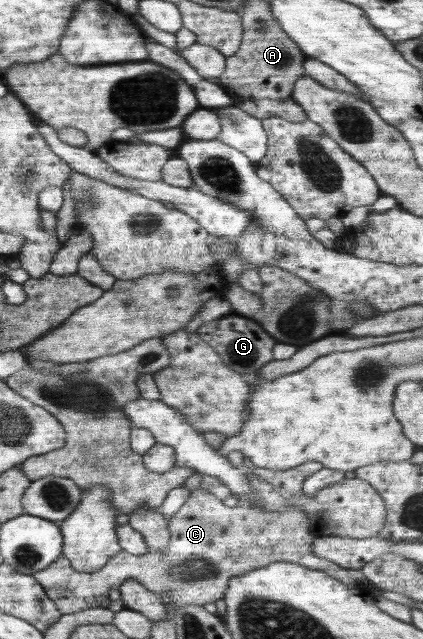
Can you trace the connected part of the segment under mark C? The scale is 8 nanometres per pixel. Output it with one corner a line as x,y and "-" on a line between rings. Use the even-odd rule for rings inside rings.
202,488
192,490
186,502
170,518
167,529
170,540
164,551
146,554
131,554
120,550
113,555
102,569
86,573
74,569
70,560
60,556
46,569
33,573
36,581
45,589
46,595
57,605
61,614
76,613
85,609
96,608
100,598
108,598
110,589
119,589
126,580
135,579
143,583
150,591
157,593
166,605
200,605
218,601
223,597
231,577
246,573
254,568
267,566
275,561
297,563
308,568
325,571
330,577
344,585
365,583
365,575
361,569
343,568
329,559
317,556
312,551
314,535
308,531
310,522
302,509
294,506
285,507
282,511
261,512
250,507
248,503
240,503
236,507
226,506
215,495

